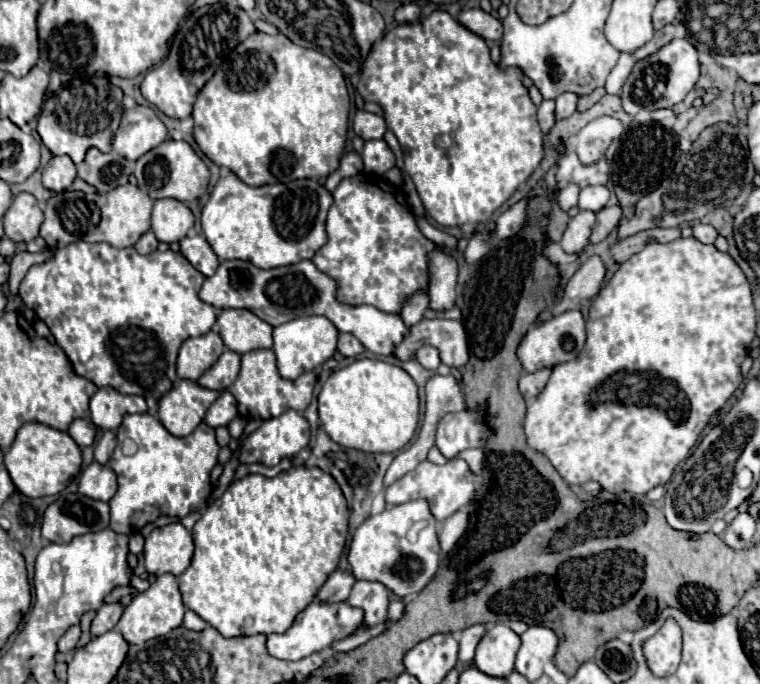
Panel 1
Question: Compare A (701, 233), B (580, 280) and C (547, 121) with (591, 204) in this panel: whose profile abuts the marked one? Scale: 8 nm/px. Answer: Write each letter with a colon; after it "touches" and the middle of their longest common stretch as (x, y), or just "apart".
A: apart
B: apart
C: apart

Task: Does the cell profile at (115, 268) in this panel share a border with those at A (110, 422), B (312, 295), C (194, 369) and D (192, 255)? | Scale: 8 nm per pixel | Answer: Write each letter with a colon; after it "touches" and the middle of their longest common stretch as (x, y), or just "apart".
A: touches (122, 393)
B: touches (205, 301)
C: touches (180, 346)
D: touches (191, 263)

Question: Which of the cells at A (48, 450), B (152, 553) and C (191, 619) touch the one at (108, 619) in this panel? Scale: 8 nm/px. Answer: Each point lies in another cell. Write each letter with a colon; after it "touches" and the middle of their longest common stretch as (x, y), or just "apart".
A: apart
B: apart
C: apart

